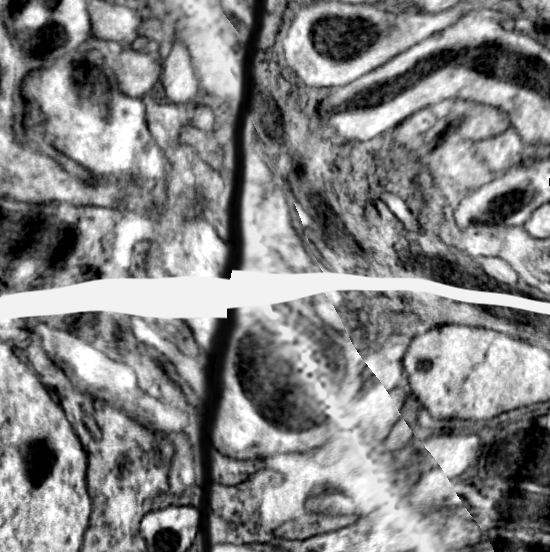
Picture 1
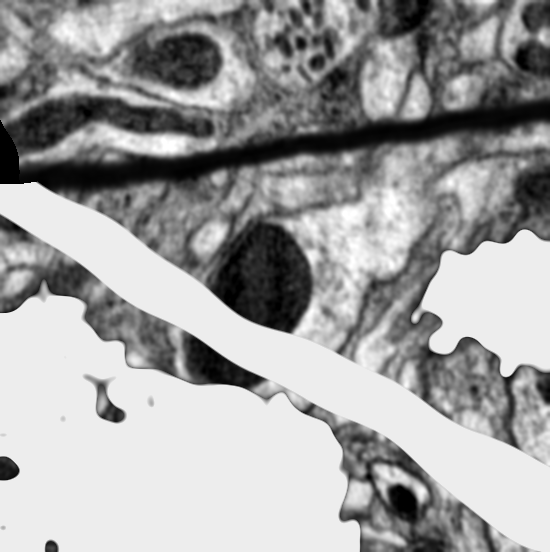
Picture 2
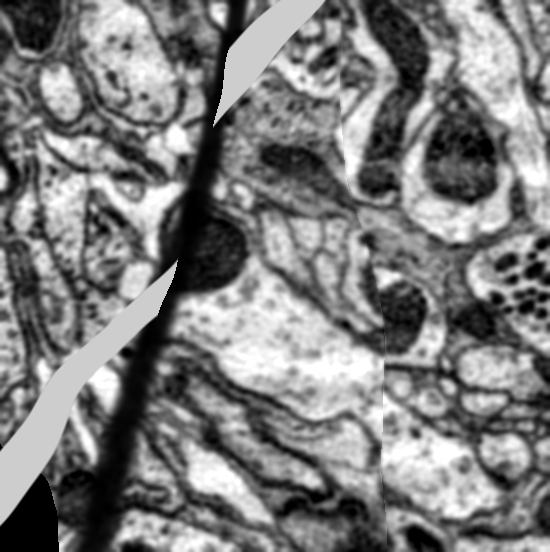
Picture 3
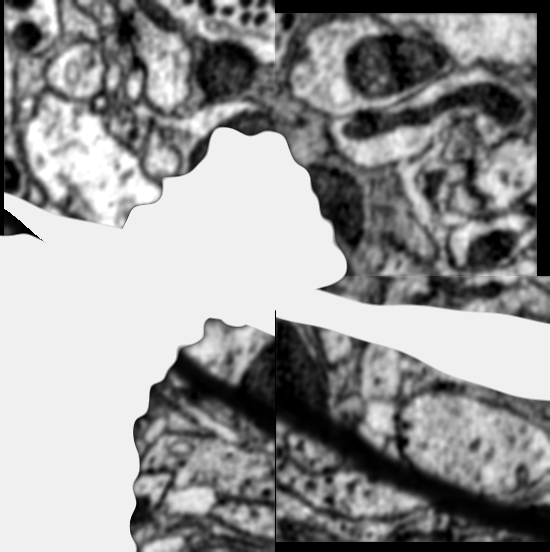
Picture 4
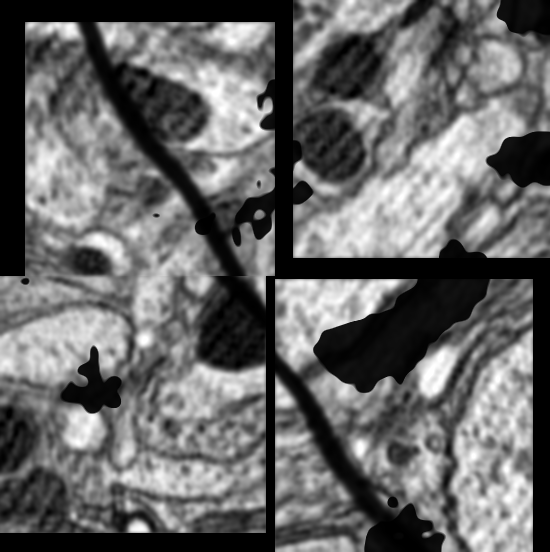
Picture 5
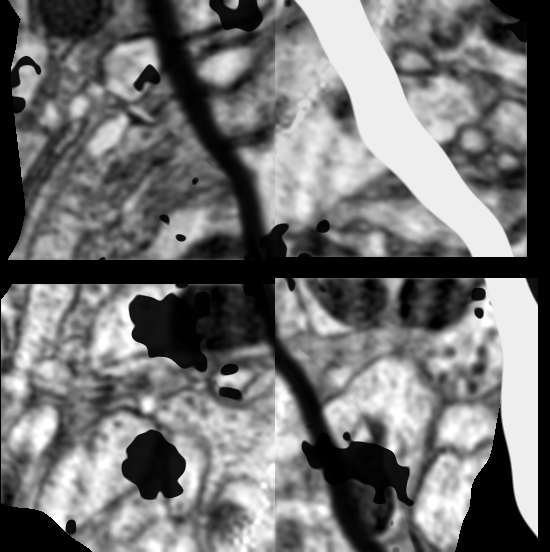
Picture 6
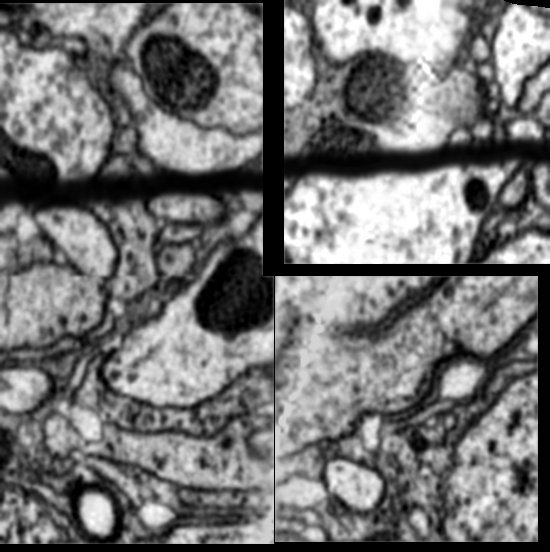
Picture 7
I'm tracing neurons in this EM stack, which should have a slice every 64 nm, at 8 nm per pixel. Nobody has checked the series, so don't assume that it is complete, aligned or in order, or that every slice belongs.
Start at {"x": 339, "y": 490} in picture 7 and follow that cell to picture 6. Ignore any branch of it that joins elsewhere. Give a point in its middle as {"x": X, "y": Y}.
{"x": 131, "y": 72}

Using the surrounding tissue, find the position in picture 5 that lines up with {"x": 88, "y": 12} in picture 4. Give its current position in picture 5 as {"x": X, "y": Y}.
{"x": 482, "y": 8}

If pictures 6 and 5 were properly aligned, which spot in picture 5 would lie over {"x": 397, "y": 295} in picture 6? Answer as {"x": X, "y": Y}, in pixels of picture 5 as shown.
{"x": 343, "y": 99}

